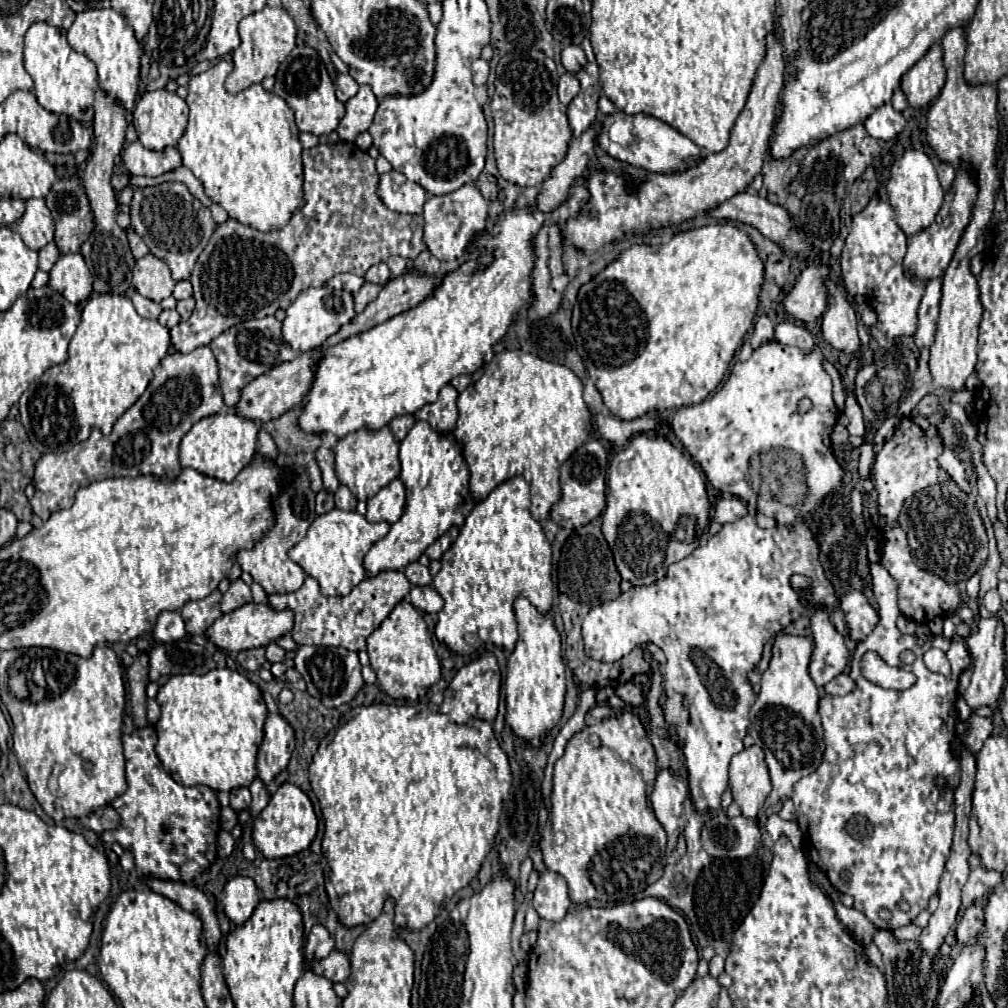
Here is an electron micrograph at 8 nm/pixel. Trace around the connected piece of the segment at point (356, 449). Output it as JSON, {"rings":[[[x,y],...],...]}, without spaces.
{"rings":[[[389,427],[379,431],[355,431],[343,437],[335,447],[335,471],[343,485],[351,489],[357,499],[367,501],[373,497],[381,487],[391,483],[399,477],[399,443],[391,435]]]}

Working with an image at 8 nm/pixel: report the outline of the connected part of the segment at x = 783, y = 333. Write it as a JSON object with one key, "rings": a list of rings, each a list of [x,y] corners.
{"rings":[[[783,321],[775,327],[775,341],[783,343],[783,345],[795,345],[803,351],[813,349],[813,337],[809,335],[809,331],[803,325],[789,323],[789,321]]]}

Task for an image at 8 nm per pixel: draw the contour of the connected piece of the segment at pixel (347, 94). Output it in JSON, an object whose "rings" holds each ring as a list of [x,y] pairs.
{"rings":[[[339,75],[337,77],[337,99],[341,103],[347,103],[347,99],[357,95],[359,85],[355,83],[355,79],[351,75]]]}

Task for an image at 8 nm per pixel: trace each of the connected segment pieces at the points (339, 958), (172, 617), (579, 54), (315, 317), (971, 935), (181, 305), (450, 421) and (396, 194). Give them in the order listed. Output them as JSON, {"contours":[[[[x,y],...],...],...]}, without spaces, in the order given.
{"contours":[[[[331,951],[329,957],[321,959],[321,961],[315,961],[311,965],[313,973],[317,975],[323,975],[327,979],[331,979],[333,983],[339,983],[339,981],[347,981],[349,975],[351,975],[351,967],[349,967],[349,957],[343,955],[341,951]]],[[[163,611],[163,613],[159,613],[157,625],[153,629],[155,641],[171,643],[171,641],[183,639],[185,635],[187,635],[187,629],[185,629],[185,621],[183,621],[179,611]]],[[[571,45],[571,47],[565,47],[563,49],[563,53],[561,53],[561,63],[563,63],[563,67],[569,71],[569,73],[579,73],[583,67],[585,67],[585,63],[587,63],[587,59],[585,59],[585,53],[583,53],[583,49],[579,47],[579,45]]],[[[305,289],[299,293],[295,303],[287,309],[287,317],[283,321],[283,339],[293,347],[295,353],[307,353],[317,347],[321,347],[331,335],[335,335],[343,325],[351,323],[355,319],[355,309],[353,309],[353,295],[347,295],[347,301],[335,297],[335,289]]],[[[975,903],[971,907],[965,909],[963,913],[963,919],[959,921],[957,925],[957,941],[961,943],[975,943],[979,931],[983,929],[983,905],[981,903]]],[[[189,297],[185,301],[177,301],[177,313],[181,315],[181,321],[187,321],[191,317],[191,311],[195,307],[195,299]]],[[[445,385],[439,391],[439,399],[433,405],[423,407],[419,413],[415,413],[417,419],[427,419],[431,427],[435,427],[441,433],[451,433],[457,423],[457,389],[453,385]]],[[[391,171],[381,175],[379,197],[391,211],[421,215],[427,201],[427,191],[419,183],[409,181],[403,173]]]]}

